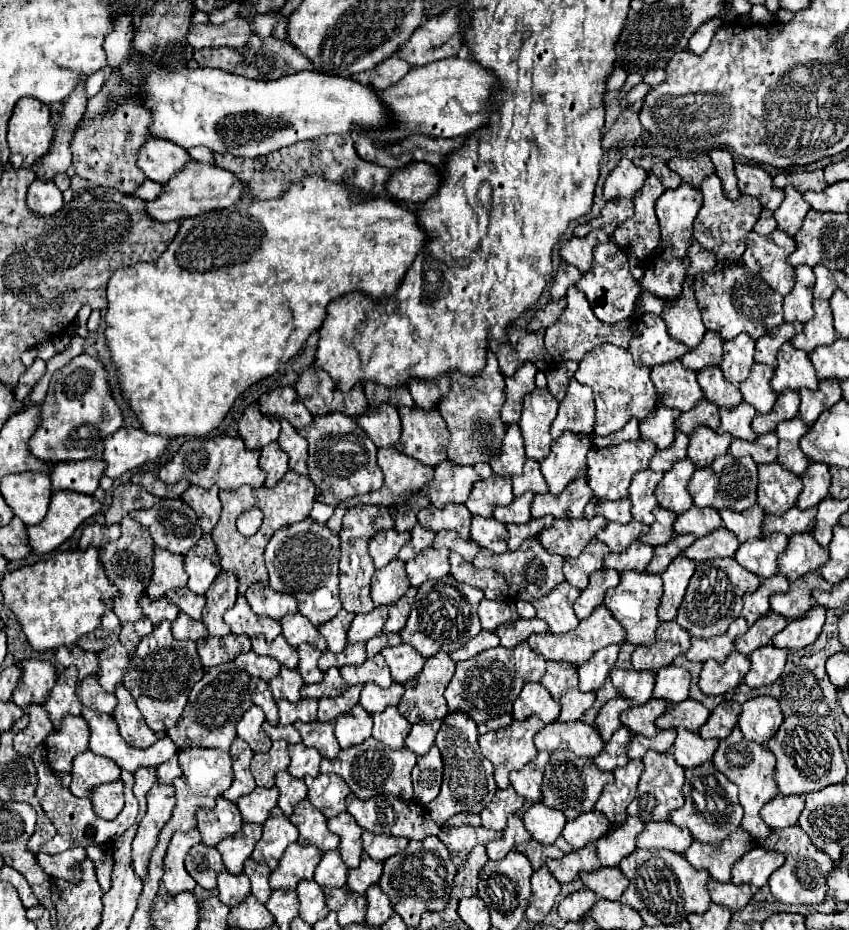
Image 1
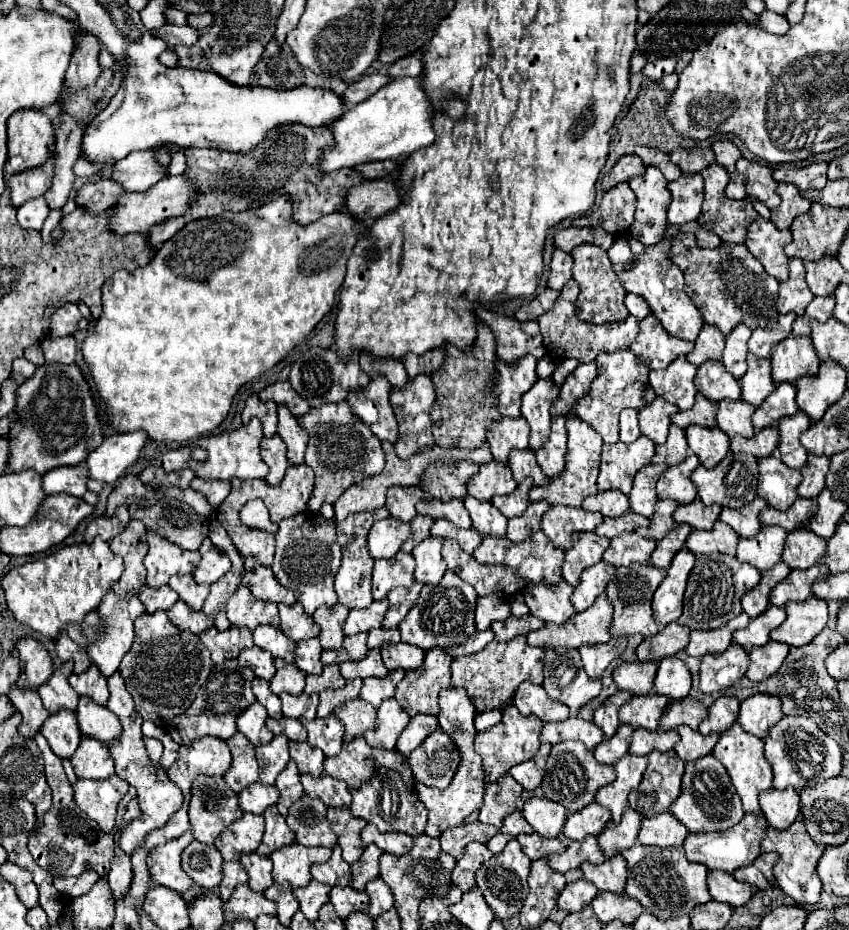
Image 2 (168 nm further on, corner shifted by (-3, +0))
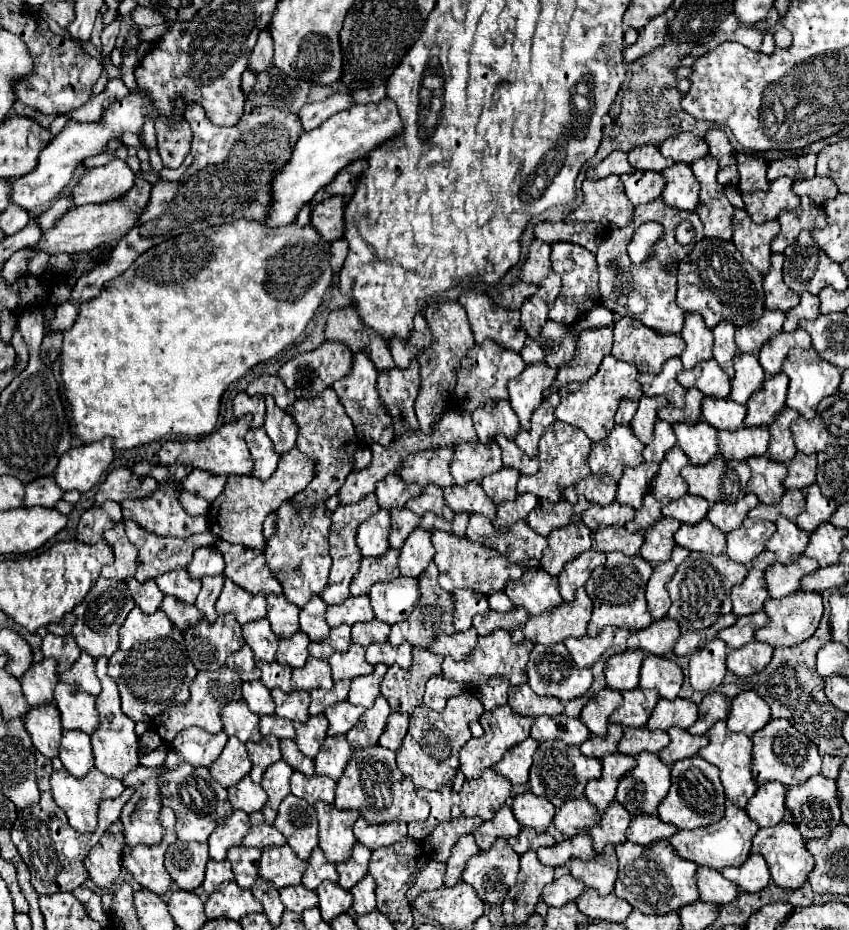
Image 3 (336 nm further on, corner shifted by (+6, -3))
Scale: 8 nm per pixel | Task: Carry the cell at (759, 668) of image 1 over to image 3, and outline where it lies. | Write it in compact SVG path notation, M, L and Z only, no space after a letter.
M751 641L745 647L733 649L727 655L727 669L731 673L735 673L737 677L749 677L749 675L765 669L765 665L769 665L771 657L773 657L771 645Z

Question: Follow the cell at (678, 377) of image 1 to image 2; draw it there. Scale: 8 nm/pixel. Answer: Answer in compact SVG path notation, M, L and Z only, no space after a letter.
M684 356L676 358L666 370L652 370L650 384L658 396L676 404L680 410L690 410L694 406L696 386L694 386L696 366Z

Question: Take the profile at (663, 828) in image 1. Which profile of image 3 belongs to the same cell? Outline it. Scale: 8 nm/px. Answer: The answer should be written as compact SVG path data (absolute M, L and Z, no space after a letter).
M639 815L631 821L625 837L631 843L639 843L639 845L649 845L661 839L669 839L677 829L669 823L663 823L661 819L657 819L655 815Z

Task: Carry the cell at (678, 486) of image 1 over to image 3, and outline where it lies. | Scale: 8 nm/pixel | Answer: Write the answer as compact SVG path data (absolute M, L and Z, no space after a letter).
M679 447L671 449L671 451L665 455L663 463L661 463L661 469L659 469L657 477L655 477L655 483L653 483L651 493L653 493L657 499L669 499L669 501L683 497L683 495L687 493L687 485L685 485L685 481L681 479L679 471L681 471L687 463L689 463L689 459L687 459L687 455L685 455Z

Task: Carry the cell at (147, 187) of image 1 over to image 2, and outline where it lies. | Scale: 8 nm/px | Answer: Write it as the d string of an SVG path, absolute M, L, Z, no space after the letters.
M102 178L102 180L96 180L96 182L84 184L78 190L74 202L82 210L90 210L92 214L100 214L100 212L108 210L112 206L112 202L118 200L122 194L124 192L118 186L118 182L110 182L110 180Z

